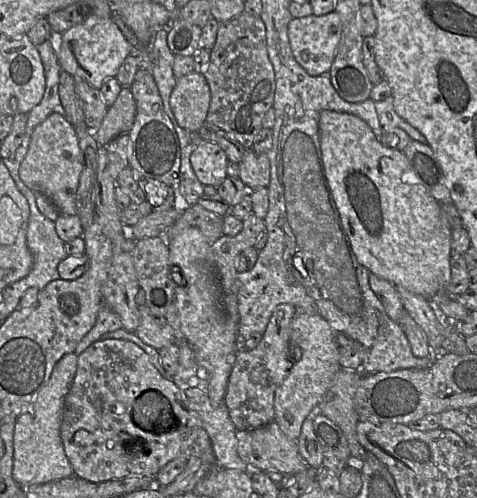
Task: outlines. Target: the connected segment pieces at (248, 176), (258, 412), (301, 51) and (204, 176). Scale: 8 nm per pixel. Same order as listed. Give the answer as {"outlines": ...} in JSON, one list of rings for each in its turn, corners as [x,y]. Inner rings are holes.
{"outlines":[[[[248,150],[239,163],[239,178],[247,186],[248,191],[267,188],[271,179],[271,167],[268,153],[257,154]]],[[[292,304],[279,305],[270,317],[260,343],[252,350],[239,348],[229,377],[225,405],[237,430],[253,430],[275,419],[274,397],[294,361],[290,355],[290,325],[297,313]]],[[[335,11],[316,16],[294,17],[288,24],[288,38],[293,56],[311,76],[328,74],[342,34],[342,21]]],[[[202,141],[195,145],[190,162],[195,175],[203,185],[218,187],[228,177],[228,157],[216,143]]]]}

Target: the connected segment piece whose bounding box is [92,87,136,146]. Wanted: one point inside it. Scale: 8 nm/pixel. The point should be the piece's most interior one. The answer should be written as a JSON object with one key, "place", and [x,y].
{"place":[120,117]}

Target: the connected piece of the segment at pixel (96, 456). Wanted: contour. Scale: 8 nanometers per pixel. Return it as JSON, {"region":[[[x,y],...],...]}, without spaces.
{"region":[[[106,339],[92,343],[78,357],[77,371],[65,398],[65,405],[60,428],[60,436],[65,454],[73,468],[73,475],[89,482],[103,482],[113,479],[120,479],[130,475],[155,476],[171,460],[185,459],[191,456],[198,456],[212,468],[217,468],[214,452],[210,438],[203,427],[199,415],[192,410],[184,399],[181,391],[171,378],[165,378],[152,364],[149,355],[135,343],[122,339]]]}

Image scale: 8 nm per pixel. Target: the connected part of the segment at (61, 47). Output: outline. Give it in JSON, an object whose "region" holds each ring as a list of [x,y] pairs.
{"region":[[[111,17],[88,19],[82,25],[74,26],[62,34],[52,34],[49,41],[61,69],[98,90],[106,80],[116,77],[126,57],[134,51],[134,47]]]}

